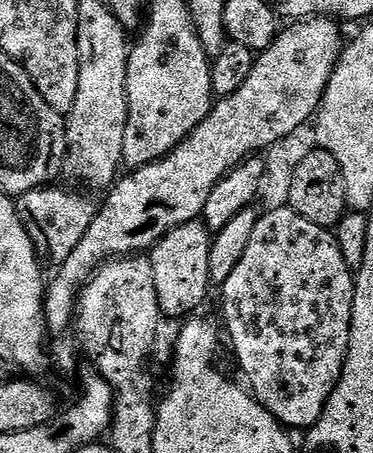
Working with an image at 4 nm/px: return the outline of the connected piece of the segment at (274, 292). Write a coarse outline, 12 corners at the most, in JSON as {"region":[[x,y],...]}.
{"region":[[265,211],[222,292],[251,395],[313,428],[356,282],[335,235]]}

